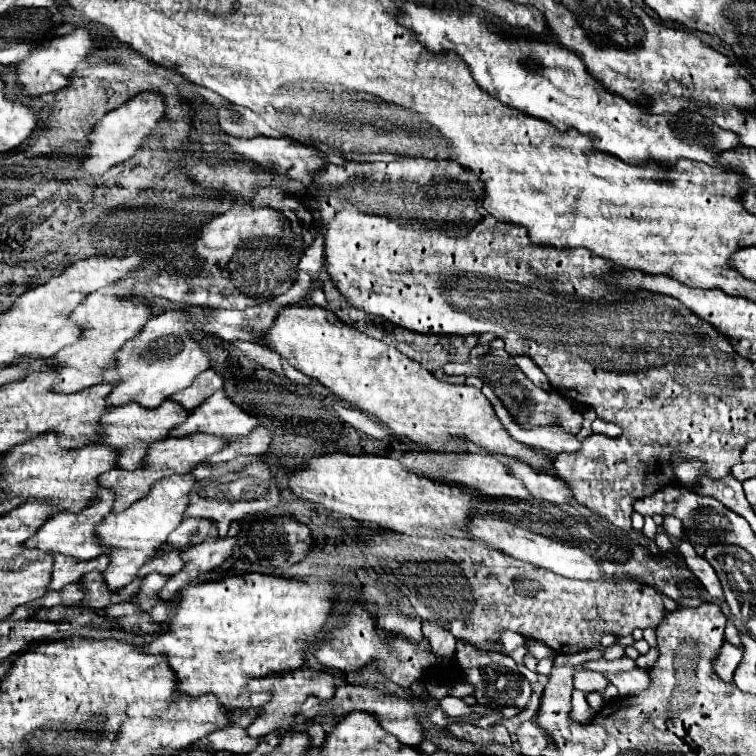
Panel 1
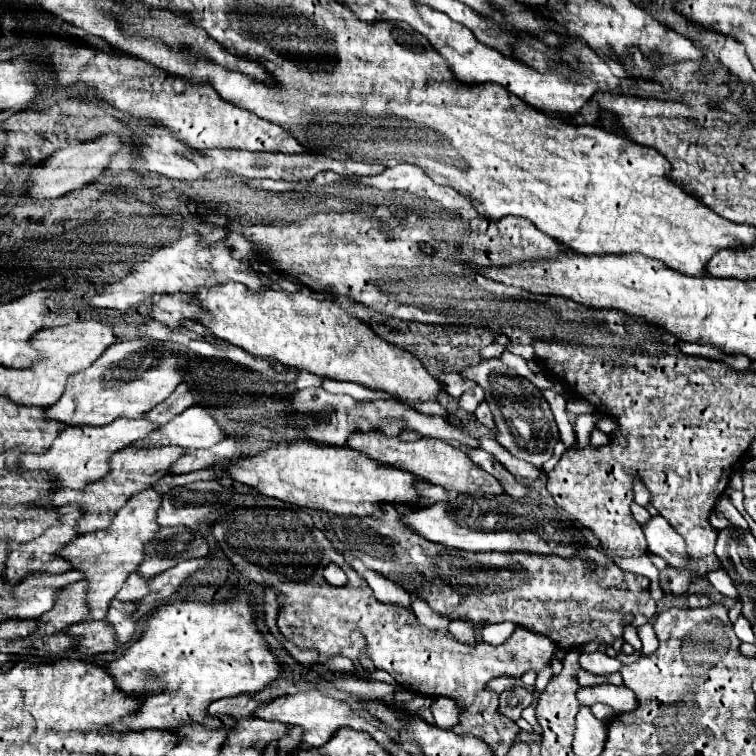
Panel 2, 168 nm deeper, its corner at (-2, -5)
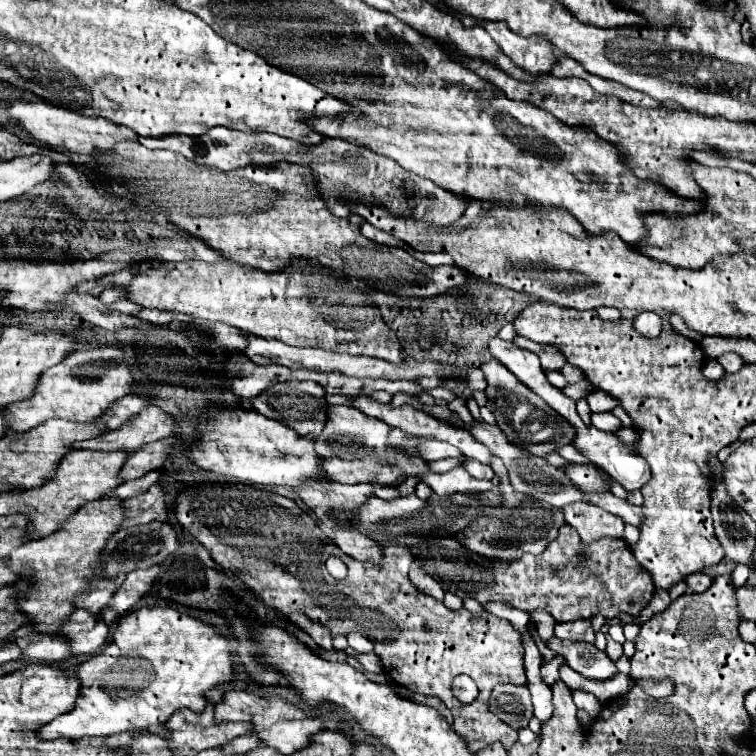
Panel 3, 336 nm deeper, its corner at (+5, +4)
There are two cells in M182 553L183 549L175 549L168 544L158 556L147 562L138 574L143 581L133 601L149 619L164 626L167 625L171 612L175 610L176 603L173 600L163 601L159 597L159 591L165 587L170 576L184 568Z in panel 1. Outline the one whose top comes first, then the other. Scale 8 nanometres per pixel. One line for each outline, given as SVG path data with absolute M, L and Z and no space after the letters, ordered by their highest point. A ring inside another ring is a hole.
M166 545L158 556L147 562L139 571L138 577L145 578L151 573L162 573L162 575L173 576L184 568L185 562L182 558L183 549L175 549L172 545Z
M162 573L146 575L133 600L140 607L140 611L143 611L149 619L164 626L167 625L170 614L175 610L176 605L173 600L163 601L159 597L159 591L165 587L169 577L169 575L162 575Z

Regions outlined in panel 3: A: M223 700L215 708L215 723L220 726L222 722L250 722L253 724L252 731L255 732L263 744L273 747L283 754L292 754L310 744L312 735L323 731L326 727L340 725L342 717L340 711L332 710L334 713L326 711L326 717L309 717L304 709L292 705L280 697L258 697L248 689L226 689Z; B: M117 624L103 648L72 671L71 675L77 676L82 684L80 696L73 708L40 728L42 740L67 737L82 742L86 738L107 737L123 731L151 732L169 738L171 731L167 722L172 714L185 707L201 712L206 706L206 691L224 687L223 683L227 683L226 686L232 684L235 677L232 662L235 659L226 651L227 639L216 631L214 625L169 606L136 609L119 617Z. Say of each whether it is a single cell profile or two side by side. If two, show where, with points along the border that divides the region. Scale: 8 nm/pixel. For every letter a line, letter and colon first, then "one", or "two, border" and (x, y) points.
A: one
B: one

